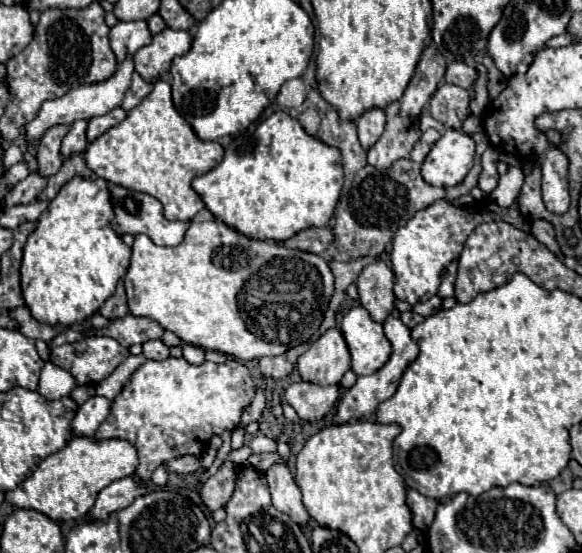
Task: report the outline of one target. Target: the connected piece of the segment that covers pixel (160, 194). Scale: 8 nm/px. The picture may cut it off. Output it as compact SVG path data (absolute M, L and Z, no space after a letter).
M156 80L152 92L128 112L126 120L88 144L84 158L98 178L128 190L146 192L162 202L168 220L188 222L204 208L202 198L192 190L190 182L212 170L222 160L222 154L224 148L218 142L198 140L190 124L174 110L170 82Z

